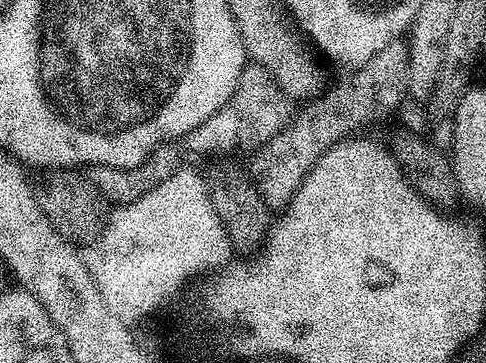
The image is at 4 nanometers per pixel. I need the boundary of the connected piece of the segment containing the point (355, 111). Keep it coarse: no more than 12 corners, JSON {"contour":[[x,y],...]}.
{"contour":[[388,43],[306,102],[247,167],[284,209],[327,149],[406,98],[409,49]]}

